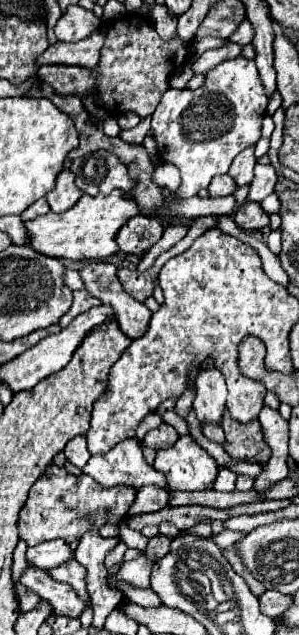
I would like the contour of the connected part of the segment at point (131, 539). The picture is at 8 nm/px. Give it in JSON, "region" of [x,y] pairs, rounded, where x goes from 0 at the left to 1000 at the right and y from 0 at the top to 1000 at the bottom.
{"region":[[[421,816],[395,825],[395,831],[401,831],[401,850],[408,850],[428,863],[455,863],[455,866],[468,866],[468,869],[488,866],[495,847],[482,847],[475,838],[441,838],[441,835],[428,831],[428,825],[421,825]]]}

